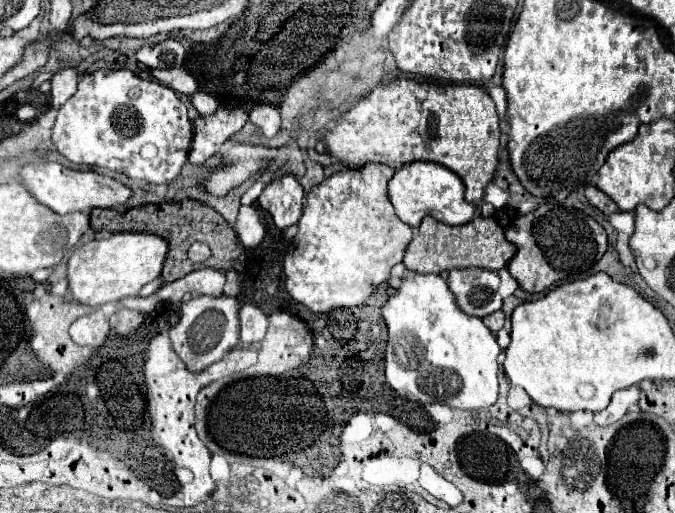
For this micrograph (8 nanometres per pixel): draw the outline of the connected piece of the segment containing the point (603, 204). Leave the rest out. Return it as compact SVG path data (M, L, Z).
M586 187L586 199L588 199L590 205L600 209L604 215L612 215L612 213L620 211L618 205L608 195L604 195L600 189L596 189L596 187Z

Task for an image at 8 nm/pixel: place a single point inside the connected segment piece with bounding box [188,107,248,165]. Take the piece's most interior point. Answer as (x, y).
(210, 131)

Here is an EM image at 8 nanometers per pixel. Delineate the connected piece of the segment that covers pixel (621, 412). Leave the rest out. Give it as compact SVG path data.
M628 387L624 391L616 391L612 395L612 401L610 405L606 407L608 409L608 425L616 423L618 419L622 419L628 411L628 407L636 405L640 399L640 387Z

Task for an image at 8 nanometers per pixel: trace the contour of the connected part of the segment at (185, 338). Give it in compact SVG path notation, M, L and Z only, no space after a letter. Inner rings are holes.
M196 297L182 303L180 321L170 329L174 353L188 365L188 371L200 373L208 365L220 361L240 339L240 303L236 297Z

